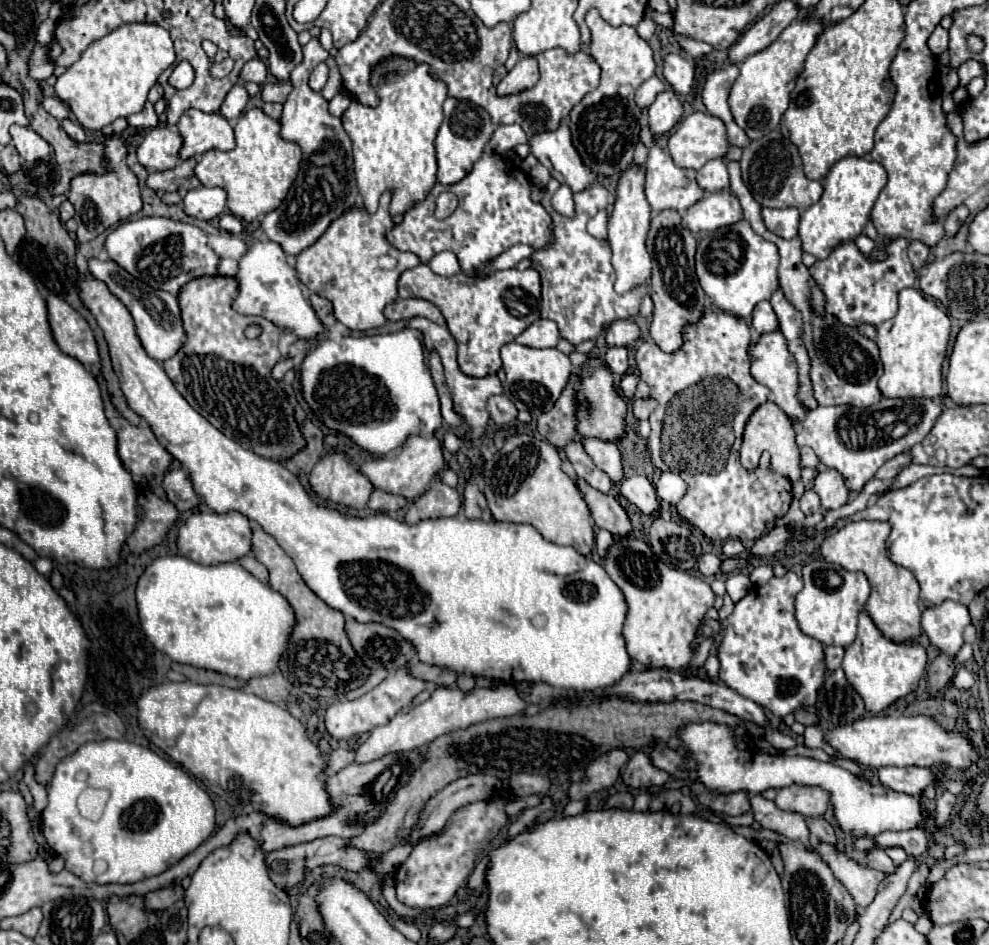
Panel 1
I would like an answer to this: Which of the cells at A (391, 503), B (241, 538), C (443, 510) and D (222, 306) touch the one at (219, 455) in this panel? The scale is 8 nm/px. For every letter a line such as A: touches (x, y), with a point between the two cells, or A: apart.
A: touches (379, 512)
B: touches (233, 511)
C: touches (429, 518)
D: touches (212, 423)

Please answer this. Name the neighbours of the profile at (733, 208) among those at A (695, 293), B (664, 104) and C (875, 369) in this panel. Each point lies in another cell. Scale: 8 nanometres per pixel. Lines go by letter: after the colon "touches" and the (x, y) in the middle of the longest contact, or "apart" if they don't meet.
A: touches (685, 226)
B: apart
C: touches (739, 202)

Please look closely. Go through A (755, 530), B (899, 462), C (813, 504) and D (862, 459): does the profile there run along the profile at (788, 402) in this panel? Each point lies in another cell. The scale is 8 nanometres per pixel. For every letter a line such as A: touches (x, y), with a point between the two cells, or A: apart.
A: touches (750, 371)
B: apart
C: apart
D: touches (802, 418)

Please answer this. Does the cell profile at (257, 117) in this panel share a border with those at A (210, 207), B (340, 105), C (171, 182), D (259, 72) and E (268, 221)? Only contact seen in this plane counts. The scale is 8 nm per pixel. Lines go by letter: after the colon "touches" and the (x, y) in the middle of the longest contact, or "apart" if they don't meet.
A: touches (223, 189)
B: apart
C: touches (195, 174)
D: apart
E: touches (297, 172)

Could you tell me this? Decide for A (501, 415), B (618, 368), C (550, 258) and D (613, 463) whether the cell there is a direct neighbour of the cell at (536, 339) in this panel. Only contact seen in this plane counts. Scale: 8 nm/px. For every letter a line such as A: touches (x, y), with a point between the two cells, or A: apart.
A: apart
B: apart
C: touches (554, 322)
D: apart

